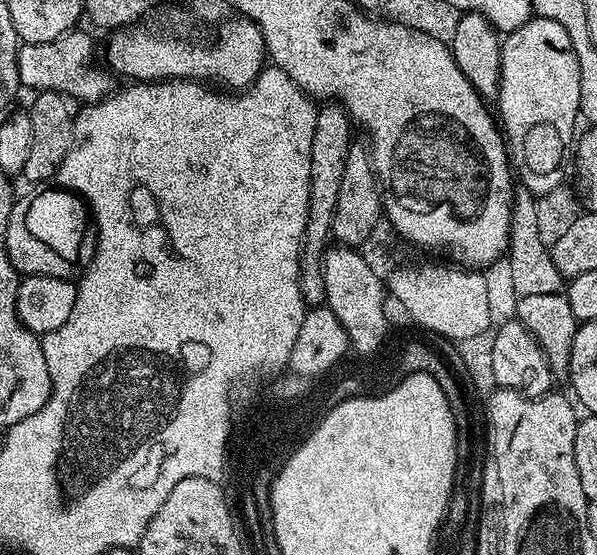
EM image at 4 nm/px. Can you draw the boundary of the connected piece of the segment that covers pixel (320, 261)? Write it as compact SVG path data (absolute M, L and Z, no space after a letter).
M324 103L316 110L314 143L310 143L310 187L308 188L308 218L304 228L304 244L300 251L300 296L305 306L315 307L324 301L324 255L330 245L334 206L346 168L348 148L354 140L353 122L336 103Z

